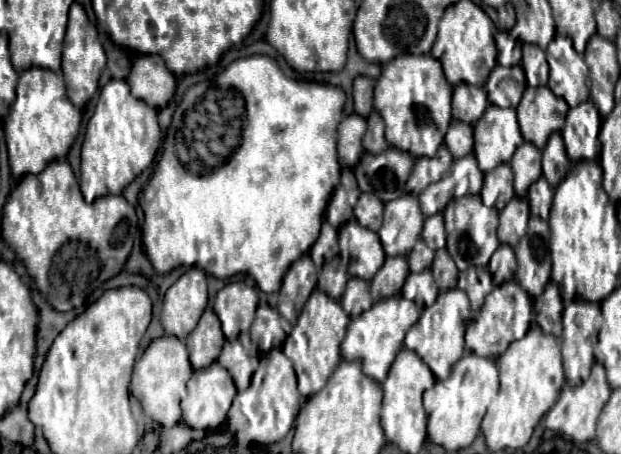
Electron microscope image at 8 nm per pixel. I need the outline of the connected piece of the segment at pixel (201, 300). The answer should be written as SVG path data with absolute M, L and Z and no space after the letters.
M197 267L183 273L165 293L161 325L165 335L175 335L181 341L195 329L207 305L205 273Z

